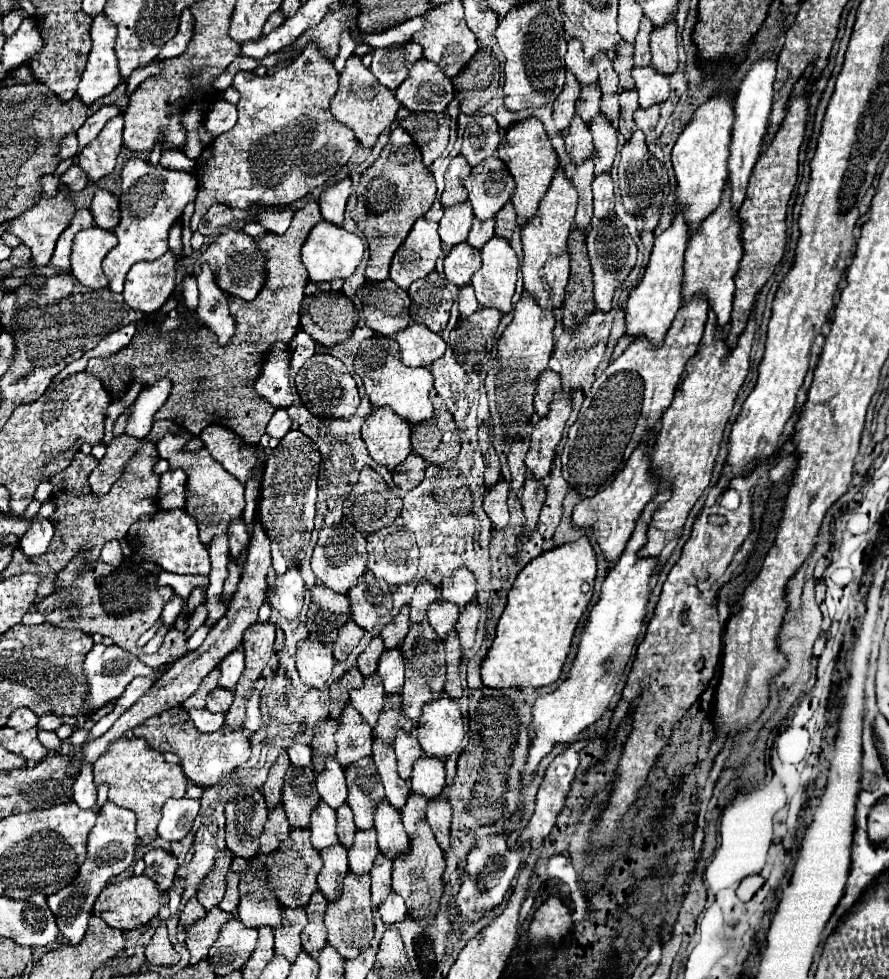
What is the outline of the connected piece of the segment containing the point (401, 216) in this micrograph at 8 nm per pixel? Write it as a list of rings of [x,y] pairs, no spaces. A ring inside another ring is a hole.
[[[396,126],[388,144],[382,148],[378,160],[362,174],[358,184],[358,204],[352,212],[352,220],[368,240],[370,260],[366,266],[366,278],[372,282],[388,280],[390,260],[398,246],[406,240],[414,222],[424,216],[436,196],[436,182],[430,170],[422,164],[422,154],[412,136]]]

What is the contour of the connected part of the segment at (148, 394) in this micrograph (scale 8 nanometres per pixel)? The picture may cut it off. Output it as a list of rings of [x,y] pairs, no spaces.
[[[158,380],[152,388],[146,388],[144,392],[140,392],[136,402],[132,404],[132,414],[126,426],[126,434],[144,438],[152,428],[154,412],[166,402],[168,394],[170,394],[168,380]]]

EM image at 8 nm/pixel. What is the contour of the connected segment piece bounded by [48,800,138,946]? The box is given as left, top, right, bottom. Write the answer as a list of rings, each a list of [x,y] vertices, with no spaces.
[[[106,800],[106,804],[98,810],[98,820],[94,828],[88,834],[88,858],[80,868],[78,880],[72,882],[72,888],[66,888],[48,896],[48,906],[54,912],[60,934],[68,944],[76,946],[82,942],[88,928],[88,918],[92,916],[92,906],[98,894],[102,892],[102,888],[108,884],[110,878],[122,874],[132,864],[136,840],[138,840],[134,826],[136,826],[136,816],[132,810],[122,808],[112,800]]]

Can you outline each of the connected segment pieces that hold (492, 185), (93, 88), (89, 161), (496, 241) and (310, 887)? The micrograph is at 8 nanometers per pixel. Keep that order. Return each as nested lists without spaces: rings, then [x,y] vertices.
[[[490,156],[472,168],[464,182],[470,194],[470,204],[478,220],[490,220],[512,198],[514,178],[498,156]]]
[[[104,12],[92,16],[92,26],[90,26],[92,50],[88,54],[88,64],[76,92],[76,96],[88,106],[94,100],[110,94],[122,82],[114,52],[116,36],[118,28]]]
[[[116,116],[106,122],[102,132],[80,150],[78,154],[78,166],[88,174],[90,184],[100,180],[102,176],[108,176],[114,170],[116,156],[122,148],[122,128],[124,128],[124,116]]]
[[[494,236],[482,248],[482,268],[472,276],[480,306],[496,308],[502,314],[512,310],[512,296],[518,274],[518,256],[506,240]]]
[[[292,828],[288,840],[280,844],[278,850],[268,854],[266,858],[266,872],[268,872],[268,886],[272,888],[276,900],[280,902],[282,908],[294,910],[294,908],[306,908],[310,896],[318,890],[316,878],[322,868],[322,858],[320,854],[312,848],[310,844],[310,832],[308,828]]]

